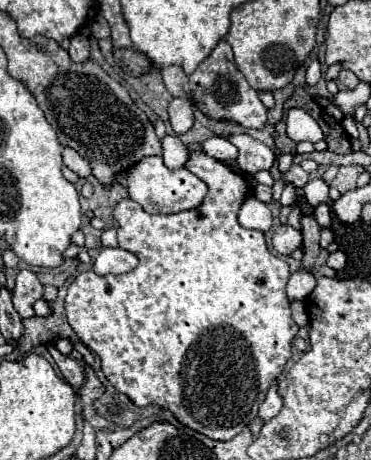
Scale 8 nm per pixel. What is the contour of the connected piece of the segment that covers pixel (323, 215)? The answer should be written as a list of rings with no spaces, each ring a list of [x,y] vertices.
[[[321,203],[321,205],[315,207],[315,219],[317,219],[317,223],[321,227],[329,227],[329,223],[331,223],[331,209],[329,209],[327,203]]]

